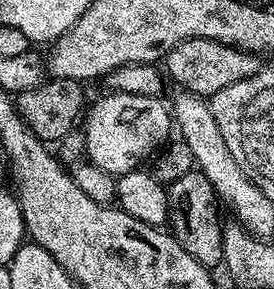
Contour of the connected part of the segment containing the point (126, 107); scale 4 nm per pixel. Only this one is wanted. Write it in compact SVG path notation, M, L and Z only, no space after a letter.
M117 92L107 93L107 98L102 98L94 107L91 105L84 114L84 129L86 131L86 155L89 165L100 168L105 174L127 174L130 170L137 170L150 153L161 151L167 145L172 131L172 110L169 105L162 103L161 97L149 98L148 96L132 96Z

